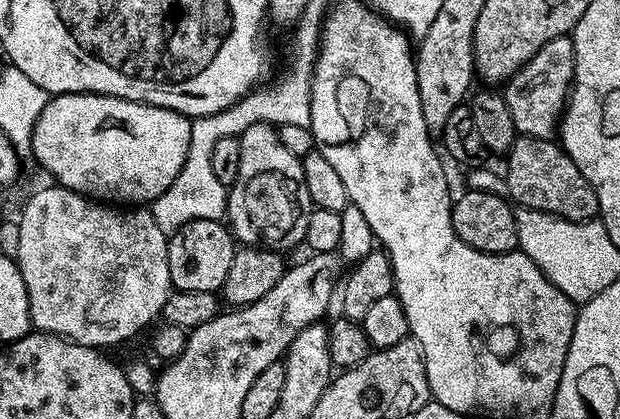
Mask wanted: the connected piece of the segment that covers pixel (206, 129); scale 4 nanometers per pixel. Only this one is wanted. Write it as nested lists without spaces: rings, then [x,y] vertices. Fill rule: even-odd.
[[[248,92],[239,102],[227,106],[227,110],[219,110],[219,114],[198,116],[191,126],[191,146],[187,146],[187,158],[183,162],[183,170],[167,186],[167,190],[159,199],[152,201],[151,211],[155,222],[159,222],[159,230],[166,234],[177,232],[187,222],[196,220],[224,221],[229,207],[227,185],[215,178],[211,166],[211,154],[215,142],[228,136],[242,136],[251,126],[259,124],[261,118],[261,94]]]

